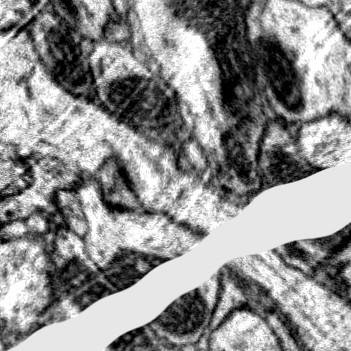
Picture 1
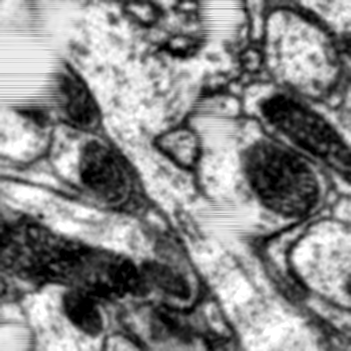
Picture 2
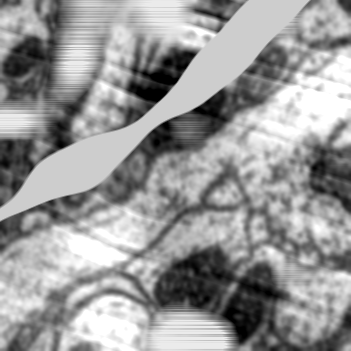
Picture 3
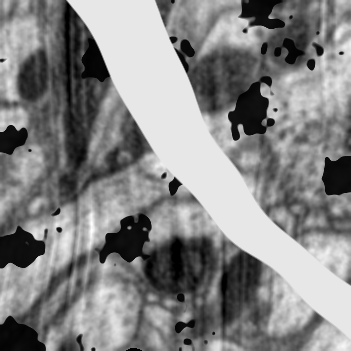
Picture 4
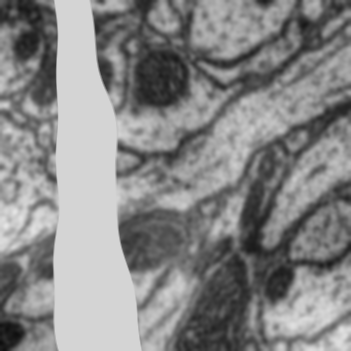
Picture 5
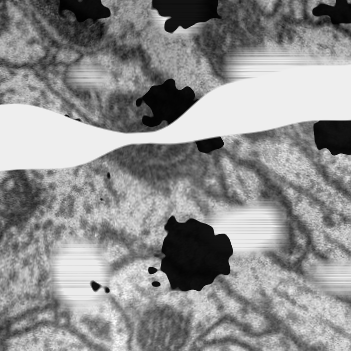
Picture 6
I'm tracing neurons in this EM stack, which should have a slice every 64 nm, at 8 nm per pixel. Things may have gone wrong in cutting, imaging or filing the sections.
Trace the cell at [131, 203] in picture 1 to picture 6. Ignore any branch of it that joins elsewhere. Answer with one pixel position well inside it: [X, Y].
[111, 251]

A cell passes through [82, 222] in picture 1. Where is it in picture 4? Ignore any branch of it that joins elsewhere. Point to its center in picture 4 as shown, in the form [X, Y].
[275, 195]

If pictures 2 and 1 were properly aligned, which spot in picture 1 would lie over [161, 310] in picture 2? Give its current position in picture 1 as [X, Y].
[268, 169]

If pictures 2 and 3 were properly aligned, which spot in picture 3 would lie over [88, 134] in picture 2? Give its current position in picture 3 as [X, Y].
[233, 90]

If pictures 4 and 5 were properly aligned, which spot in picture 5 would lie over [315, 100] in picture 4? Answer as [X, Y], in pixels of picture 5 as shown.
[0, 224]

